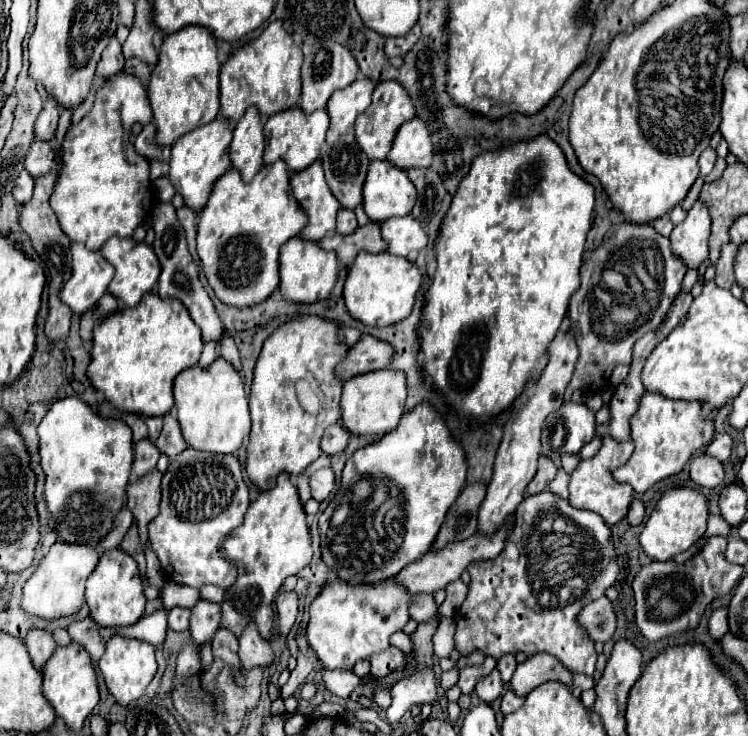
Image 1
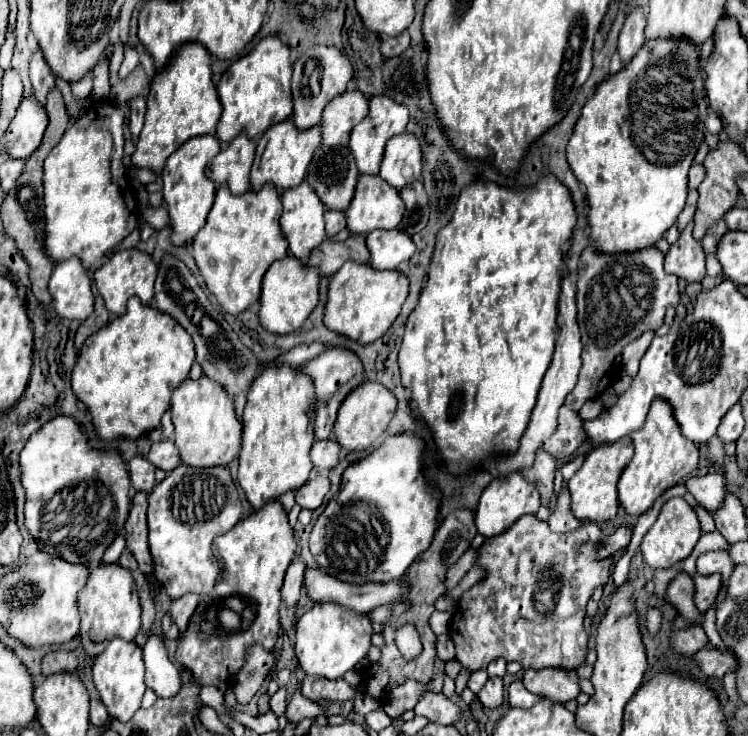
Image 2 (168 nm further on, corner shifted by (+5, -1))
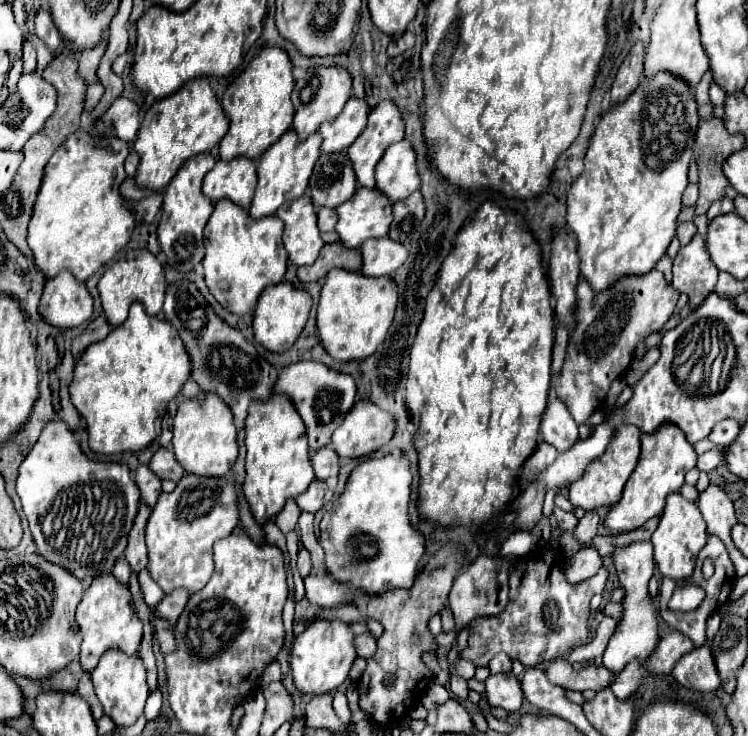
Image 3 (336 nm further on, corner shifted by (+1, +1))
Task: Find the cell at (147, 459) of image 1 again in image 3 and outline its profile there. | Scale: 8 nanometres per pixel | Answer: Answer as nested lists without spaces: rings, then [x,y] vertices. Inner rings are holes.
[[[140,466],[140,468],[136,470],[136,474],[134,474],[134,480],[136,480],[138,488],[140,488],[140,500],[142,500],[146,506],[154,508],[156,502],[158,502],[158,496],[162,494],[162,490],[160,490],[160,488],[162,488],[162,486],[160,486],[160,478],[154,476],[148,466]]]

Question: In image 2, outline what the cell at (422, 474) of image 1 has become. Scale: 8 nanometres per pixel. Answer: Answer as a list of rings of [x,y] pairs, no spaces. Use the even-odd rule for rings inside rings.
[[[402,432],[396,436],[388,436],[380,448],[376,448],[366,458],[352,462],[344,470],[340,492],[328,502],[310,534],[310,552],[322,570],[342,582],[354,584],[366,584],[368,580],[388,582],[398,580],[406,574],[416,556],[430,546],[438,528],[440,490],[424,478],[424,452],[426,442],[422,438]]]

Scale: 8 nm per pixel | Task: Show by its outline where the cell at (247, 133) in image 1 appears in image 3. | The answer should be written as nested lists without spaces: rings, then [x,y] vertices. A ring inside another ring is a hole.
[[[234,158],[230,162],[216,162],[216,166],[204,176],[204,196],[212,202],[230,200],[236,206],[248,210],[256,188],[256,162],[248,158]]]

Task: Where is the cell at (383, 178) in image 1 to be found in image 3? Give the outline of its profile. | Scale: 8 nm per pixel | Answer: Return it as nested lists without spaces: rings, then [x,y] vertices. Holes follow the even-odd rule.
[[[358,188],[356,194],[352,196],[352,200],[344,202],[342,206],[338,206],[336,212],[338,212],[336,232],[340,236],[340,242],[346,248],[360,248],[364,240],[386,236],[388,234],[388,228],[390,228],[390,222],[392,222],[392,204],[378,190]]]

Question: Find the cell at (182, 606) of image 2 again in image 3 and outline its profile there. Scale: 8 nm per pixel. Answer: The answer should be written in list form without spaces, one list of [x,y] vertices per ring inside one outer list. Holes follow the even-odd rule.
[[[182,588],[172,590],[170,594],[166,594],[166,596],[158,602],[158,606],[154,608],[154,612],[156,612],[156,616],[162,616],[162,618],[166,618],[170,624],[174,624],[174,622],[178,620],[178,616],[182,614],[188,598],[190,598],[190,594],[188,594],[186,590],[182,590]]]

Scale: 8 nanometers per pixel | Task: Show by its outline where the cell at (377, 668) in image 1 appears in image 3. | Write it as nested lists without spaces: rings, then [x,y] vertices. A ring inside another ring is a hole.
[[[370,632],[358,634],[354,638],[354,648],[356,648],[356,652],[358,652],[360,658],[370,658],[370,654],[376,652],[376,638]]]

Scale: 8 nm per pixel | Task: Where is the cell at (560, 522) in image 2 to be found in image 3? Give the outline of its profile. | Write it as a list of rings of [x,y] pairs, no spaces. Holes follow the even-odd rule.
[[[587,511],[585,515],[579,519],[576,526],[576,538],[578,542],[590,542],[597,535],[600,518],[595,511]]]

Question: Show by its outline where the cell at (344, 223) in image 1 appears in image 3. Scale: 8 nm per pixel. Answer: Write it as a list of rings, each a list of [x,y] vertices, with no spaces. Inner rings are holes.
[[[318,208],[318,228],[320,232],[332,232],[338,222],[338,214],[334,208]]]

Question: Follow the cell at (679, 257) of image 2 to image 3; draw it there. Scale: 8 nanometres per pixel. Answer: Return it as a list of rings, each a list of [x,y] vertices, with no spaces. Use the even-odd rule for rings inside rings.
[[[698,234],[688,246],[682,246],[672,262],[672,286],[686,294],[690,300],[690,310],[696,310],[716,286],[718,270],[712,264],[704,240]]]

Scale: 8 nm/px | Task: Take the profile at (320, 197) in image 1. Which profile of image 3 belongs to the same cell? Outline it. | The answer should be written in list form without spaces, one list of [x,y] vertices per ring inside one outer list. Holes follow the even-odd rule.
[[[304,194],[286,206],[280,206],[276,216],[284,222],[284,246],[290,262],[296,266],[312,264],[324,246],[316,226],[316,208],[310,196]]]

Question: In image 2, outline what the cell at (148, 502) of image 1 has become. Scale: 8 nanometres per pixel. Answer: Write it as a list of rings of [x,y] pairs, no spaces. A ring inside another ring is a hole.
[[[136,492],[132,498],[132,508],[126,520],[126,546],[138,560],[138,566],[144,574],[152,572],[152,556],[148,550],[148,524],[146,524],[146,510],[148,510],[148,494]]]

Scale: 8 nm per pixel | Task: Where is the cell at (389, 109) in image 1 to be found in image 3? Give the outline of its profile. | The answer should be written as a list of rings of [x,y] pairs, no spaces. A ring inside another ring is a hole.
[[[380,102],[368,116],[368,126],[348,148],[358,186],[374,188],[374,170],[386,148],[404,138],[404,122],[394,102]]]

